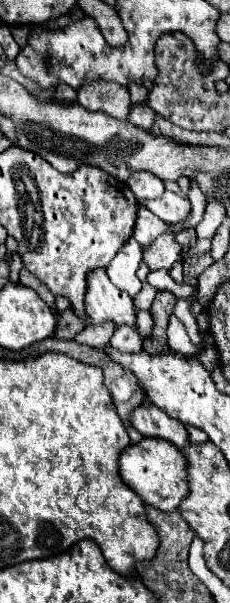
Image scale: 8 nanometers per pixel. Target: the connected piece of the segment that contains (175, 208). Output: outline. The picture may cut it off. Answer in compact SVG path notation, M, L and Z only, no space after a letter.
M164 191L162 197L152 199L152 201L140 201L140 205L150 209L154 215L158 215L168 225L184 221L190 213L190 201L172 191Z

